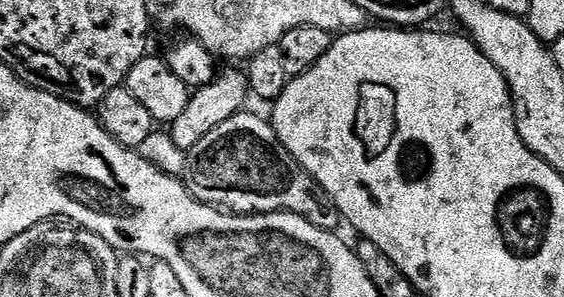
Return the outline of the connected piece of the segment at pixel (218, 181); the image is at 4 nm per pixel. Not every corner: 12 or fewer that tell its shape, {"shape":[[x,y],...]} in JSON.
{"shape":[[242,112],[184,155],[193,197],[336,231],[272,121]]}

